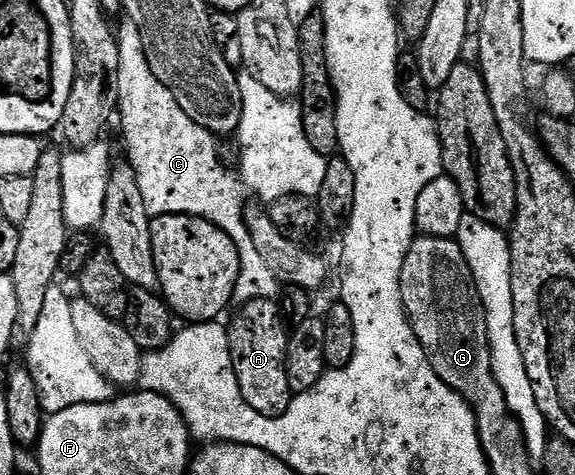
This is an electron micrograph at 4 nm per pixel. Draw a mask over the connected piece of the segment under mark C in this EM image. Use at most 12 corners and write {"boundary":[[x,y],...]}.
{"boundary":[[119,25],[118,124],[149,217],[201,216],[238,250],[237,305],[279,297],[217,137]]}

